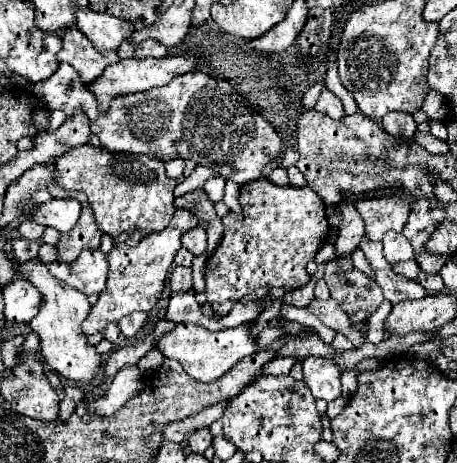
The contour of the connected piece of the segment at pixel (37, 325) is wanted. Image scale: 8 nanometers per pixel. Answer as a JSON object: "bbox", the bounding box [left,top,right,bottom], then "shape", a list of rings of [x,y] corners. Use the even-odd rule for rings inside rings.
{"bbox":[18,260,104,384],"shape":[[[38,260],[22,262],[18,270],[44,294],[44,304],[38,316],[30,322],[32,330],[40,336],[40,354],[44,362],[50,366],[50,370],[54,370],[66,380],[84,382],[84,384],[90,384],[92,380],[96,380],[96,376],[102,372],[104,358],[102,354],[98,354],[98,350],[92,344],[88,344],[88,338],[82,334],[82,328],[80,328],[92,308],[88,302],[88,296],[70,288],[66,282],[54,278],[48,272],[48,266]]]}

